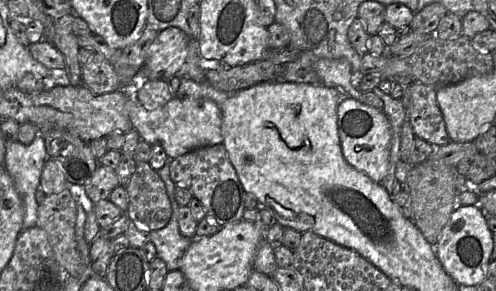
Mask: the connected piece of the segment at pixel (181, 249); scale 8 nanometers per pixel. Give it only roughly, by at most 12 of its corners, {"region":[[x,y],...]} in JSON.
{"region":[[169,160],[157,172],[172,206],[168,224],[151,231],[150,241],[168,272],[180,261],[192,243],[179,228],[176,184]]}

